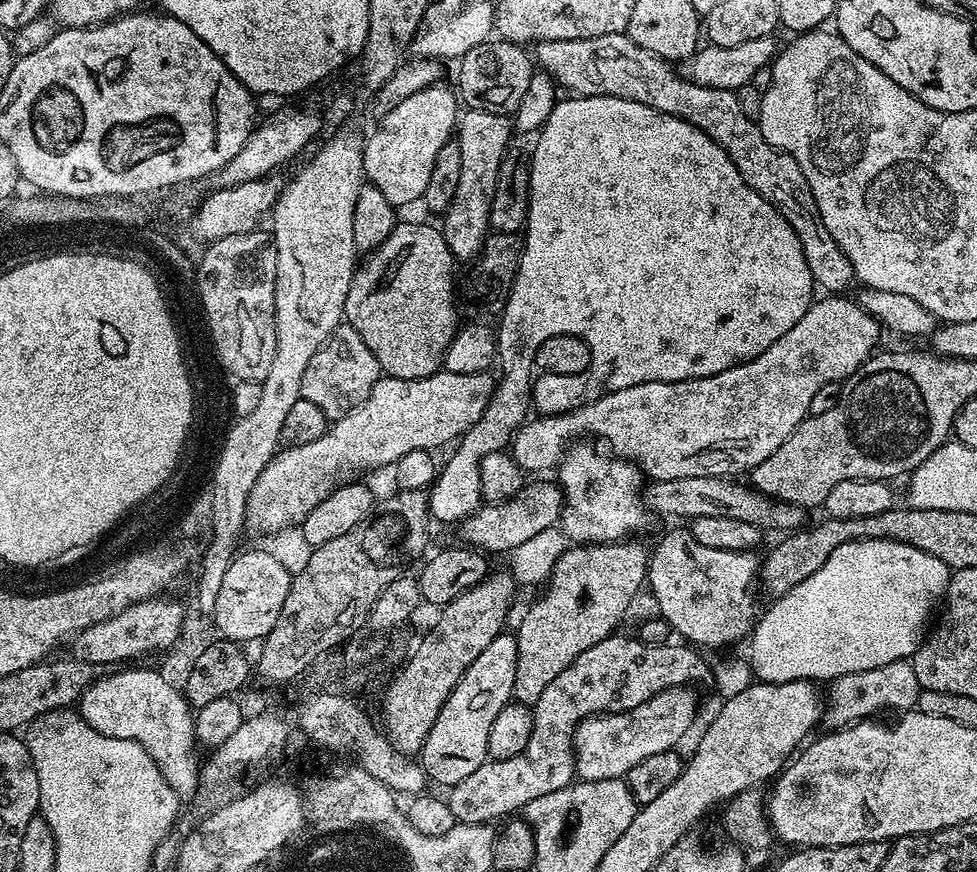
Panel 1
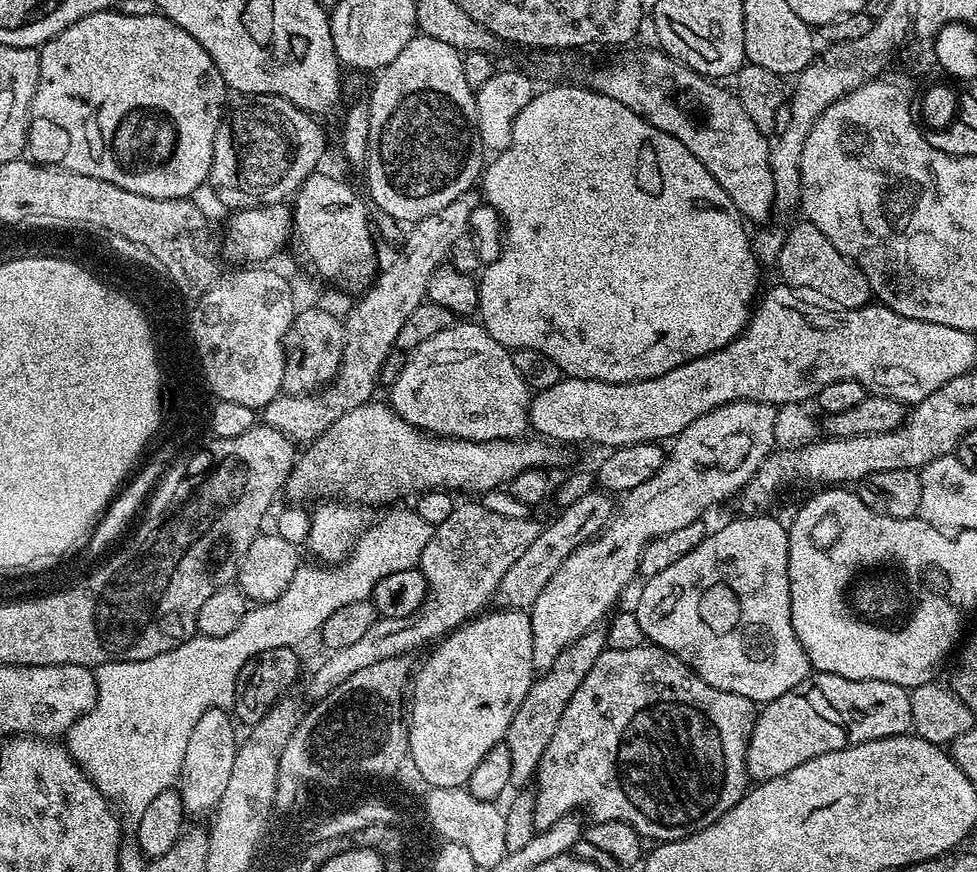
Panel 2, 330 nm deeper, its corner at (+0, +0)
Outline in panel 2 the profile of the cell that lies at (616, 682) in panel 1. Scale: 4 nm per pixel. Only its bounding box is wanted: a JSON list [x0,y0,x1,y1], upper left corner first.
[534,642,757,842]

